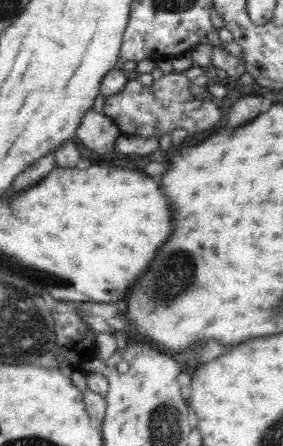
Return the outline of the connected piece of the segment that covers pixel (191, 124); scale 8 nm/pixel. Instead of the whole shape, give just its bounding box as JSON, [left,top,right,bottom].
[103,72,221,138]

